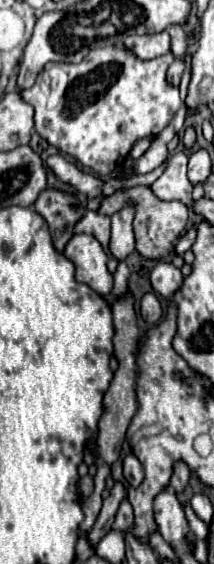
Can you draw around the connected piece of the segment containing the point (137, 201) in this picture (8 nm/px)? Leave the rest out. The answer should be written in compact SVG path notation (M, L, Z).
M130 187L130 189L120 189L108 197L102 197L100 201L100 207L98 207L98 213L102 215L114 215L116 211L120 211L122 207L134 207L134 235L136 235L136 251L144 257L144 259L152 259L152 261L158 261L158 259L164 259L170 255L172 247L174 247L174 241L180 237L180 233L184 231L186 227L186 221L188 221L188 209L184 203L180 201L160 201L152 191L150 187Z

